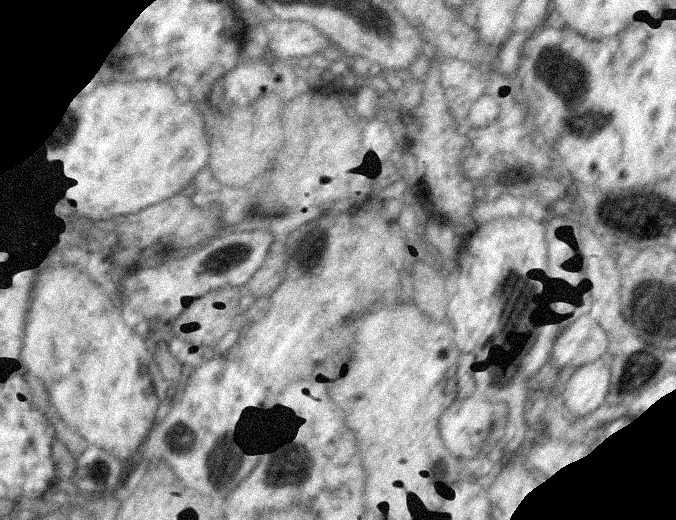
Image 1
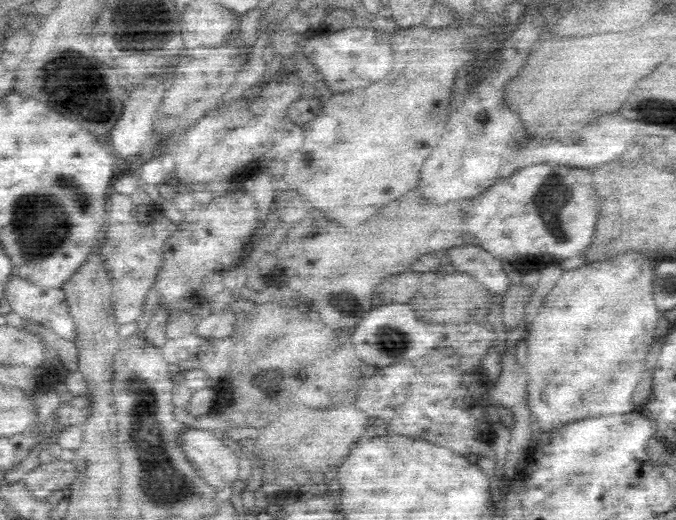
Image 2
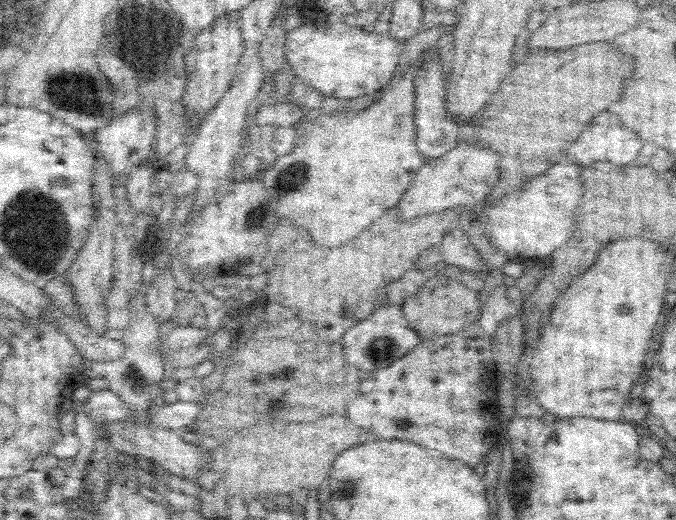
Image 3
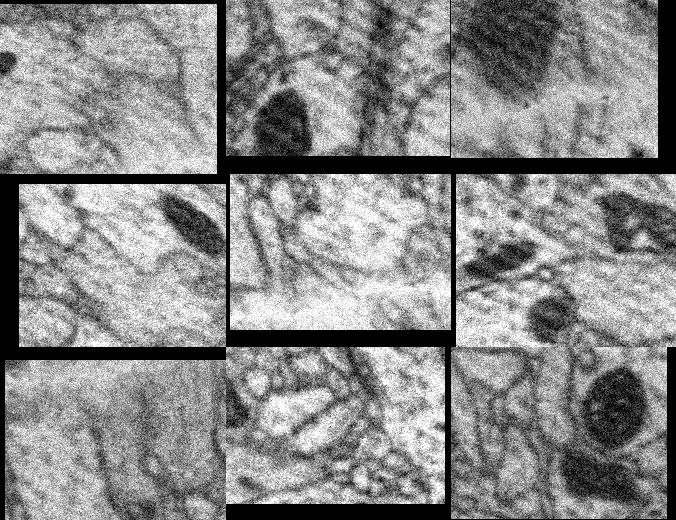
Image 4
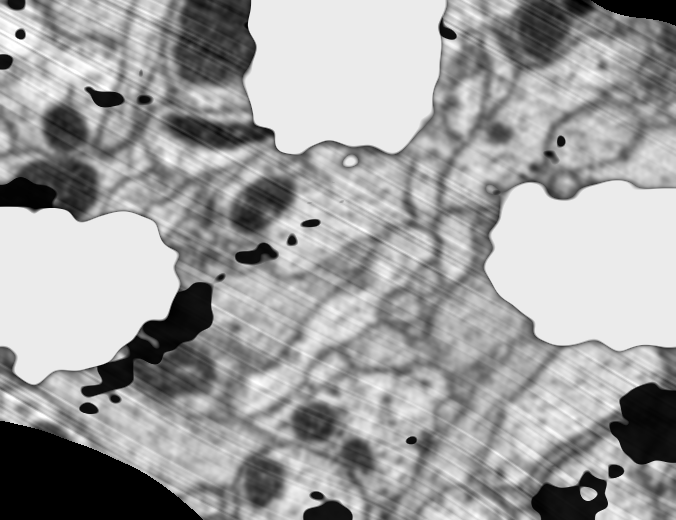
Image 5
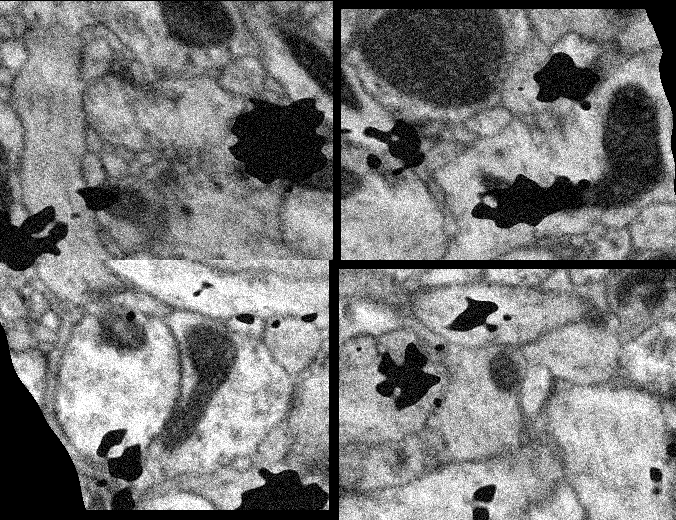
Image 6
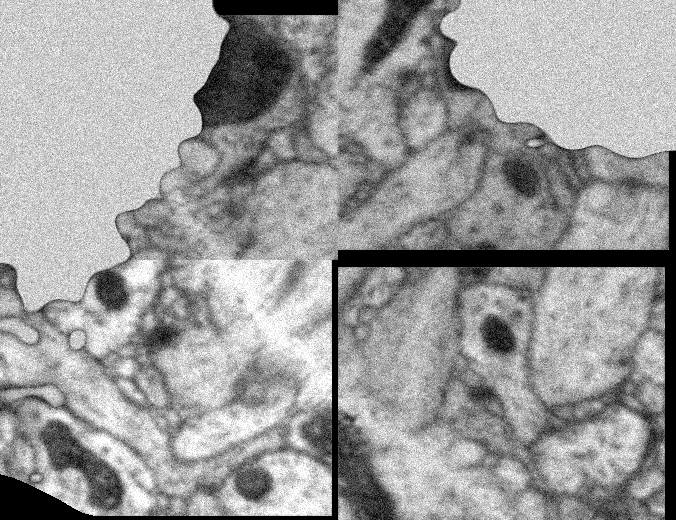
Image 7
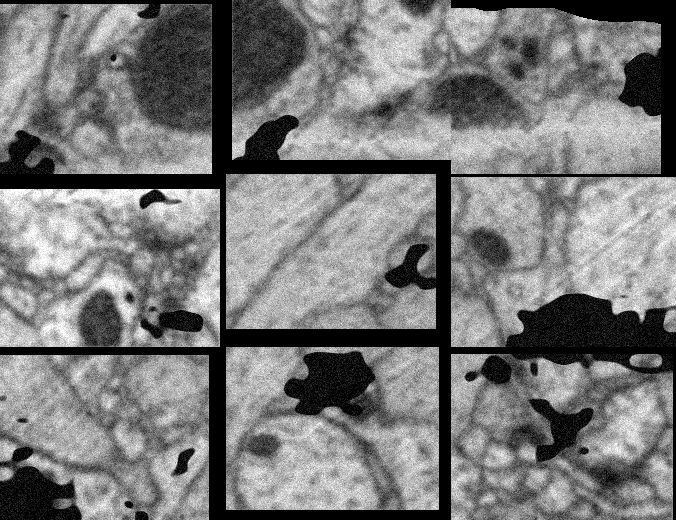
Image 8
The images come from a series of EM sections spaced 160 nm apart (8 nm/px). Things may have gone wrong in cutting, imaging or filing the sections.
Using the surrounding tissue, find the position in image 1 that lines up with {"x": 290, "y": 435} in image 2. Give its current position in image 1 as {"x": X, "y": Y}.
{"x": 266, "y": 99}

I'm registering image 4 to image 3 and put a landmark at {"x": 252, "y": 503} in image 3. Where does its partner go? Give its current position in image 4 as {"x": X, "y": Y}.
{"x": 640, "y": 325}

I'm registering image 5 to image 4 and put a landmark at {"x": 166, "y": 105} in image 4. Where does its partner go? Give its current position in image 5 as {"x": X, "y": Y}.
{"x": 564, "y": 174}

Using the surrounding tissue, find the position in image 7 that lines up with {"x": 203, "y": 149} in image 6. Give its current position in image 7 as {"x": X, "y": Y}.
{"x": 170, "y": 286}

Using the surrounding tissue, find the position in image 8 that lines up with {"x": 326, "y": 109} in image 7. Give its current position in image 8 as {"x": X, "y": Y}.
{"x": 325, "y": 91}

